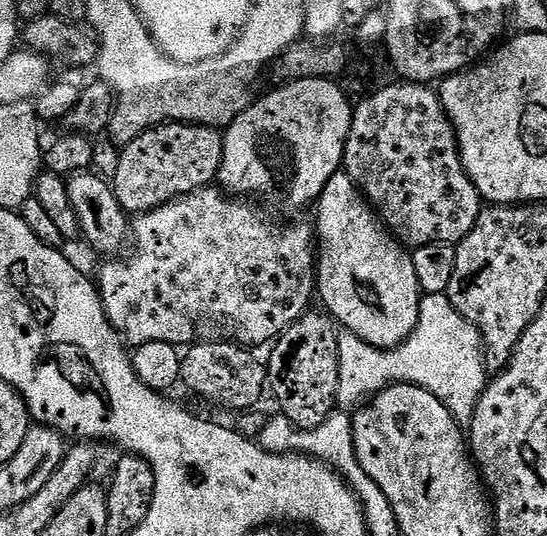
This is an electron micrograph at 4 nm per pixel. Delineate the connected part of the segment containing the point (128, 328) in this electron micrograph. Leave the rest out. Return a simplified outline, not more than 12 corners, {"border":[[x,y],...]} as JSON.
{"border":[[210,185],[98,277],[129,347],[276,342],[313,227]]}

